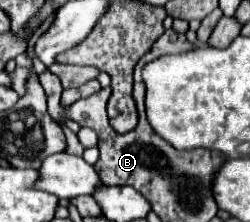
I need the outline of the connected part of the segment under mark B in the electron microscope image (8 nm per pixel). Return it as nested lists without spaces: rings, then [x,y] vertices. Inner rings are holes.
[[[164,30],[164,34],[154,42],[152,50],[148,54],[144,54],[138,64],[134,66],[134,102],[138,106],[138,126],[132,132],[126,134],[118,134],[110,122],[108,122],[108,114],[106,114],[106,102],[110,96],[110,88],[104,88],[92,96],[88,96],[88,100],[78,100],[72,106],[62,106],[60,104],[60,79],[56,74],[52,74],[48,68],[40,74],[40,82],[42,88],[46,90],[46,98],[48,98],[48,114],[52,116],[52,120],[74,120],[80,126],[88,126],[98,134],[98,150],[100,150],[100,158],[94,164],[94,170],[98,172],[100,180],[108,186],[116,186],[116,184],[128,184],[136,190],[198,190],[198,192],[212,192],[212,184],[214,184],[214,176],[216,170],[226,162],[226,156],[220,152],[208,152],[208,150],[190,150],[190,152],[180,152],[176,148],[172,148],[168,142],[164,142],[156,132],[150,130],[146,114],[144,114],[144,82],[142,82],[142,68],[146,62],[162,56],[162,54],[178,54],[184,50],[194,48],[194,44],[190,44],[186,40],[184,34],[170,30]]]

